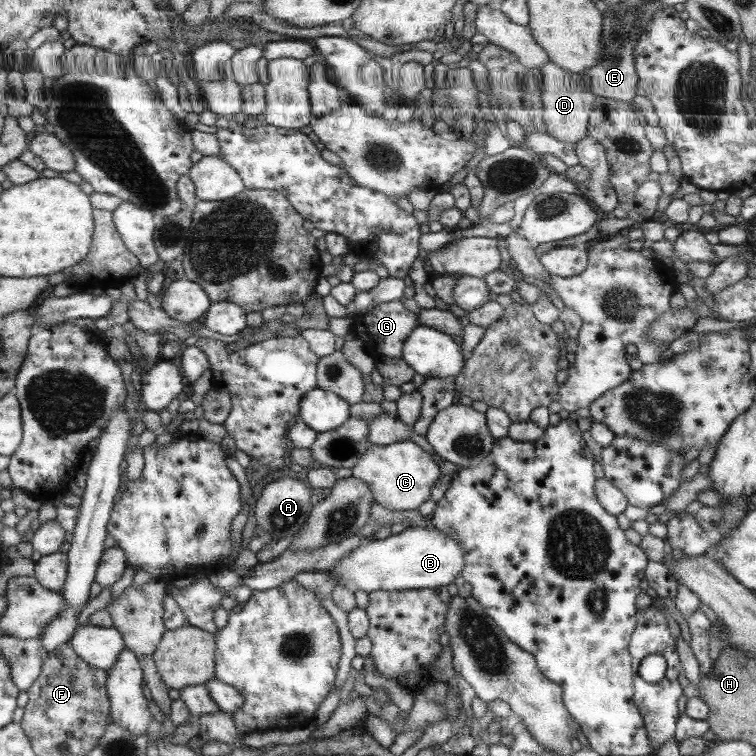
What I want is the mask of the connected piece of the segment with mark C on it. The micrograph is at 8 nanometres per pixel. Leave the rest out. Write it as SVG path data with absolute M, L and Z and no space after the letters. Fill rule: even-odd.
M410 441L395 442L387 446L367 446L367 451L351 467L351 475L364 482L364 485L371 493L374 502L380 504L383 508L392 511L410 511L417 510L419 505L430 499L429 490L435 480L441 477L437 463L431 459L431 454L423 452L417 444Z

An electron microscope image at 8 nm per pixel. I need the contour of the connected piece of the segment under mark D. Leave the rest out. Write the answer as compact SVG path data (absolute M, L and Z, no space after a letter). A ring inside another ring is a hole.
M549 58L538 69L543 73L542 119L546 123L546 132L557 140L575 144L587 134L588 116L597 96L579 88L578 73L569 72L553 64Z

